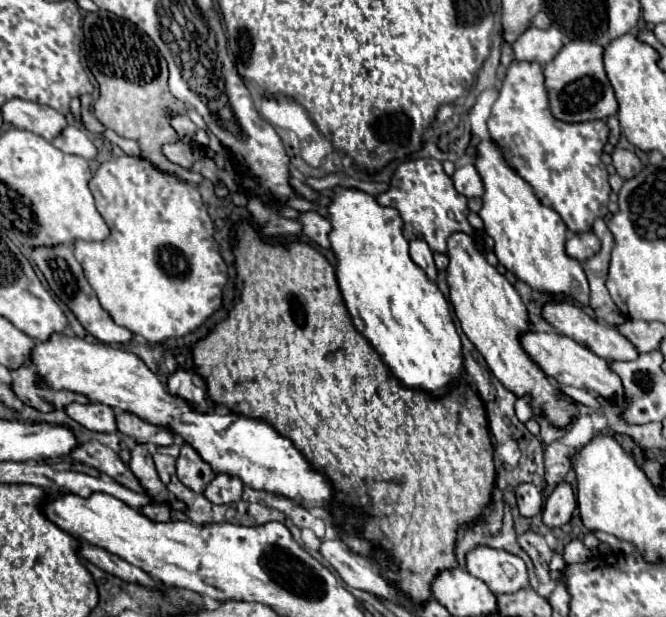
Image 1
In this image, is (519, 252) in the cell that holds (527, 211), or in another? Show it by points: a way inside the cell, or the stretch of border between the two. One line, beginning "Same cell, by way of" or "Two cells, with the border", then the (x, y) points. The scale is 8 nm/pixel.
Same cell, by way of (523, 232)

